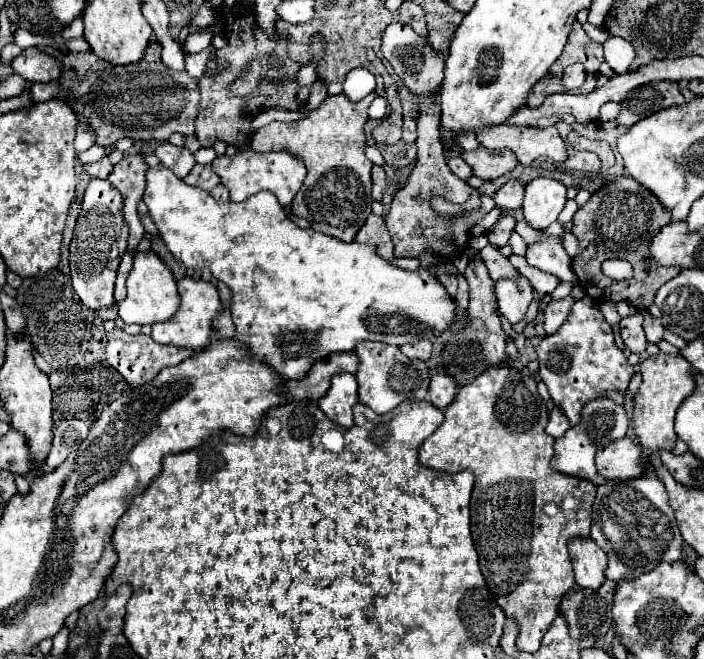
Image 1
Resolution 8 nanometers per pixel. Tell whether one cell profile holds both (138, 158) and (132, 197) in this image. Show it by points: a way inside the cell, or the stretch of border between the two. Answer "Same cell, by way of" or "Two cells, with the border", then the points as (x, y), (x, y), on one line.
Same cell, by way of (138, 190)

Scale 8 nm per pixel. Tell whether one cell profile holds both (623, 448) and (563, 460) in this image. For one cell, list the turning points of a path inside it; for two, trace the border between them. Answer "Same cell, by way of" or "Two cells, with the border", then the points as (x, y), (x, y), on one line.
Two cells, with the border (607, 480), (598, 473), (595, 464), (596, 453), (600, 449), (604, 449), (606, 445), (616, 442), (618, 439), (622, 439), (622, 437), (629, 434)

